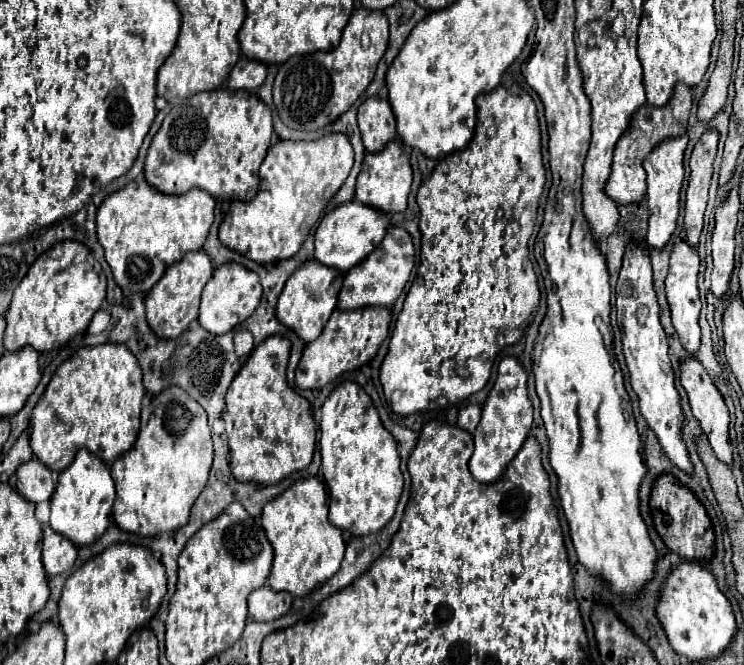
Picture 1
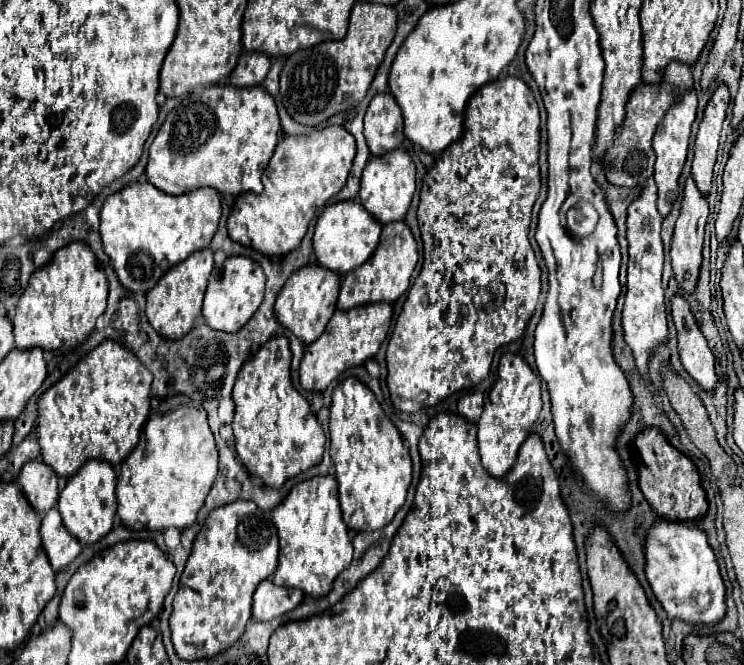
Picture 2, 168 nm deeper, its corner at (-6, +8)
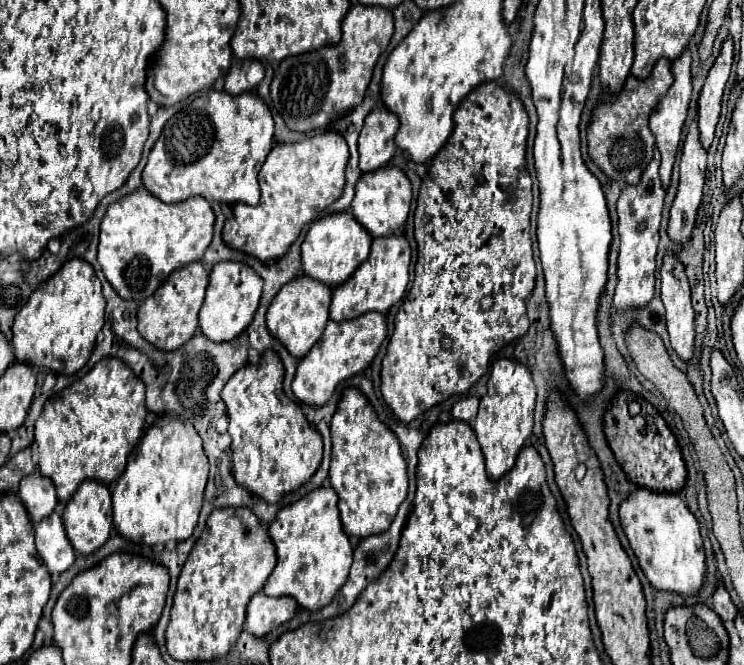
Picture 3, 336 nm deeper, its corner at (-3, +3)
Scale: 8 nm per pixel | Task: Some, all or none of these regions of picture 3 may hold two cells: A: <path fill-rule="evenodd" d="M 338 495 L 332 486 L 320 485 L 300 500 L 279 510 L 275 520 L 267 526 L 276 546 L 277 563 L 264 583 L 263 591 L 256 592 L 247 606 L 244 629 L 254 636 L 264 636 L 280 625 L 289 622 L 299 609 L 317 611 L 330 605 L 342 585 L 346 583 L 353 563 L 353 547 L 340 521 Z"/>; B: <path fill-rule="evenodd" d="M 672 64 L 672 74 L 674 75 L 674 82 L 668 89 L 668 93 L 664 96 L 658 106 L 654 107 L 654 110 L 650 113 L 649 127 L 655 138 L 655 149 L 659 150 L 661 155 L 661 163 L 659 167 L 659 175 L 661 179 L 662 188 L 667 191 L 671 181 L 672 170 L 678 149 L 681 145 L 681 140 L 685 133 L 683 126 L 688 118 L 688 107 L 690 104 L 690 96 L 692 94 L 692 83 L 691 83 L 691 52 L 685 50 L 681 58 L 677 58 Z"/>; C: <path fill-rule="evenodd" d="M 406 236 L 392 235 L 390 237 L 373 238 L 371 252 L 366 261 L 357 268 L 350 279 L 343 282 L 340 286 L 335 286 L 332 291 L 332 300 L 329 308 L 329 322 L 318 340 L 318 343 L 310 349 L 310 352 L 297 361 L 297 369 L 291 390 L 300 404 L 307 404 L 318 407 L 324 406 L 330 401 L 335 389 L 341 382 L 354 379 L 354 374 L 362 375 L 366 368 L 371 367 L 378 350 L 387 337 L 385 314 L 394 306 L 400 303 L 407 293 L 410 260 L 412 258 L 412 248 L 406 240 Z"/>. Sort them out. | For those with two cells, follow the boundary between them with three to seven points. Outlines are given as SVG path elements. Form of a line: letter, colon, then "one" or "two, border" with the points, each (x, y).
A: two, border (262, 591), (270, 596), (290, 596), (300, 607)
B: one
C: two, border (384, 315), (381, 312), (372, 310), (348, 320), (329, 320)

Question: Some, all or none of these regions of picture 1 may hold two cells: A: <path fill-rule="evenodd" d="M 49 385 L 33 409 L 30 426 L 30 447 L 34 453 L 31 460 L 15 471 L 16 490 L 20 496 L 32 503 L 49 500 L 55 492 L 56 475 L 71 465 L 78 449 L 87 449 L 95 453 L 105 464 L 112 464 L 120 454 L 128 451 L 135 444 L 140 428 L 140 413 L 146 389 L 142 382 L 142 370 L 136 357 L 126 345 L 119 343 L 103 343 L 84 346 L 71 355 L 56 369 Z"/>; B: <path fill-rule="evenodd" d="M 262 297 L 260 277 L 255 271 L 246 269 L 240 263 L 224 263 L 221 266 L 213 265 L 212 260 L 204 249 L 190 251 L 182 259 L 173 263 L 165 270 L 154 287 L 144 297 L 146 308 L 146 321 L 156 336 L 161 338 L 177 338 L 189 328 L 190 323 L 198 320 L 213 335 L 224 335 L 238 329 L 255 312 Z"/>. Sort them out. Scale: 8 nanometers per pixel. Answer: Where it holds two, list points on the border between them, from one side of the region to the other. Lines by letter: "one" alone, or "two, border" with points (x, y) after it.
A: two, border (33, 454), (46, 464), (55, 475)
B: two, border (215, 266), (212, 275), (200, 294), (198, 319)

